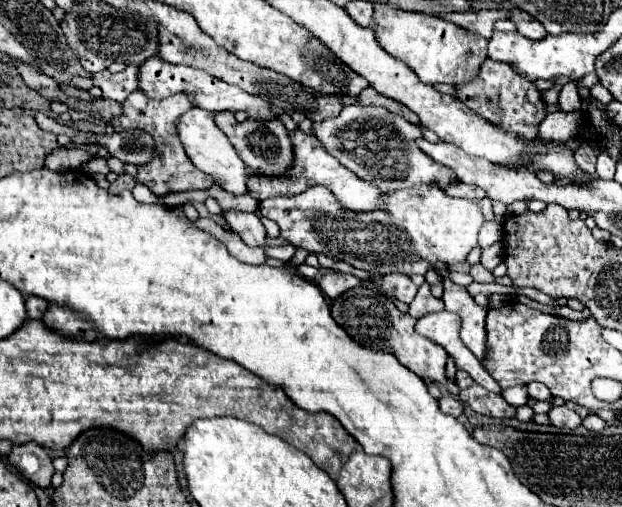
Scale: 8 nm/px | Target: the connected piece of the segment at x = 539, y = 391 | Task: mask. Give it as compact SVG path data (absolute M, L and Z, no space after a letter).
M533 382L533 384L527 384L527 388L529 388L529 396L531 396L533 400L547 400L547 402L553 402L553 396L551 396L549 388L545 388L543 384Z

